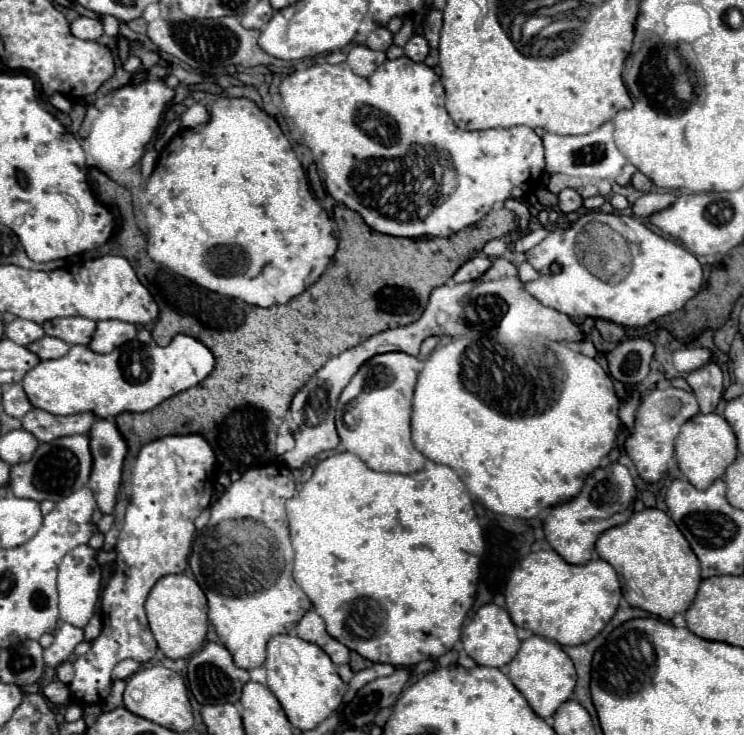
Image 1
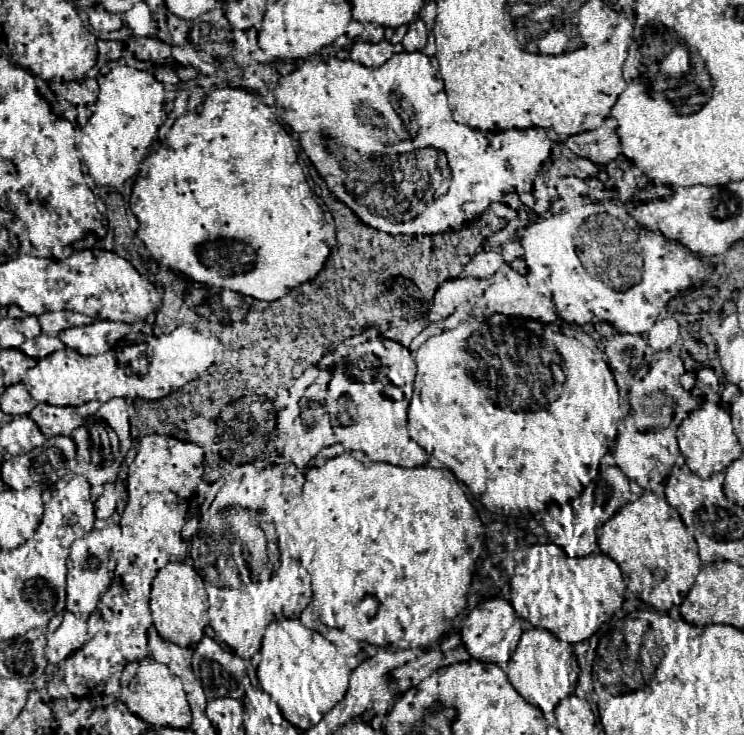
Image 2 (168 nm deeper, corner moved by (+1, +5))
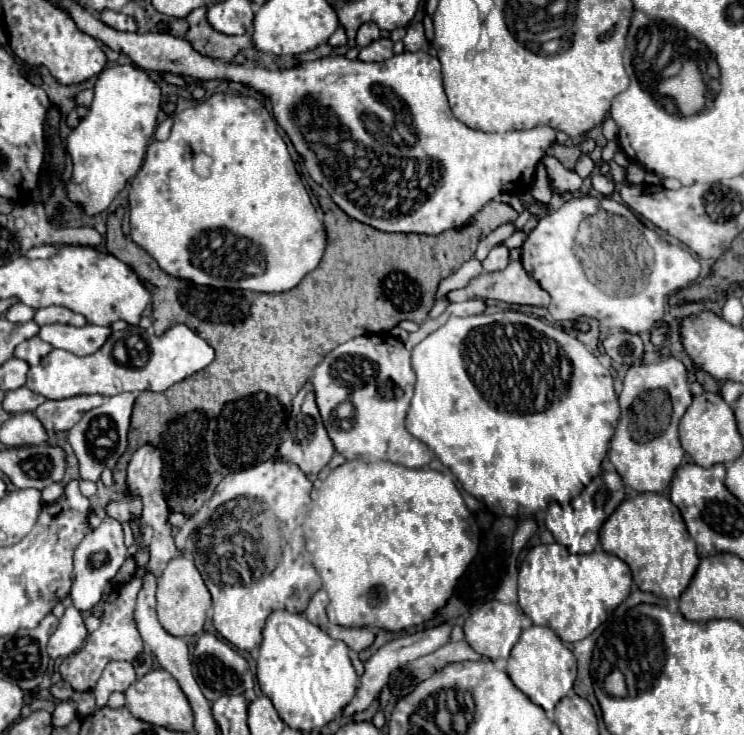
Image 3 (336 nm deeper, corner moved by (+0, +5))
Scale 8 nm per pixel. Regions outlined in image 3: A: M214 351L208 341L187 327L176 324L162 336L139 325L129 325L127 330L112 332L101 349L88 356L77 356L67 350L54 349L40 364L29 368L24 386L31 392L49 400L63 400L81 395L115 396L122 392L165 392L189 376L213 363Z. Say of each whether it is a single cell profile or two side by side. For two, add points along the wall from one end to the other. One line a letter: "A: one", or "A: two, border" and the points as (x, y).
A: one

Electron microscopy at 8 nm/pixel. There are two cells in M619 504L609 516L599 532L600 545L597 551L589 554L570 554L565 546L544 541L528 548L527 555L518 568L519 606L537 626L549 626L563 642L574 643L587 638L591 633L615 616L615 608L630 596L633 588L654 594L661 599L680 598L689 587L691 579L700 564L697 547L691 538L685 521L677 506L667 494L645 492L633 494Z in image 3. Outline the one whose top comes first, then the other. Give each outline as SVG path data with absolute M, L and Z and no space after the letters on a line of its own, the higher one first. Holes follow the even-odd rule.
M645 492L633 496L627 496L601 527L599 548L629 566L633 588L661 599L680 598L700 564L693 538L667 494Z
M544 541L528 548L518 568L519 606L537 626L549 626L563 642L574 643L615 616L615 608L633 591L629 566L601 548L589 554L570 554L565 546Z

